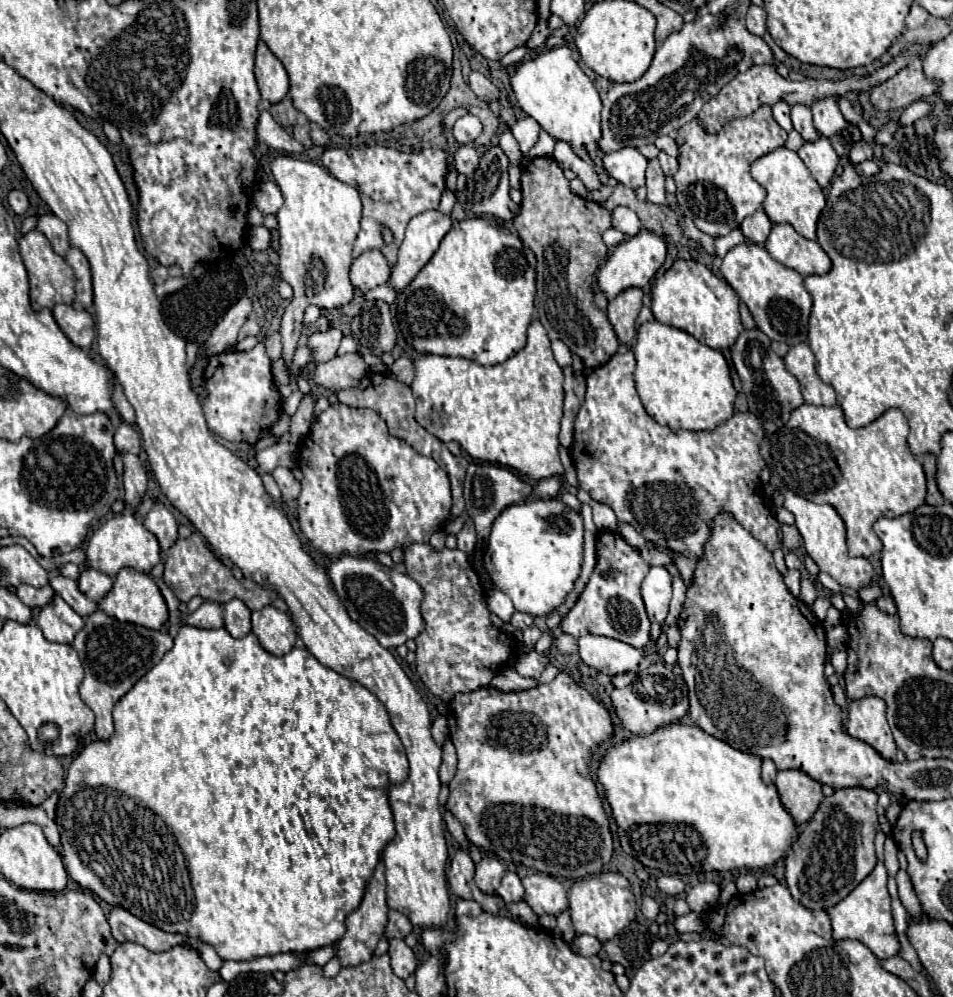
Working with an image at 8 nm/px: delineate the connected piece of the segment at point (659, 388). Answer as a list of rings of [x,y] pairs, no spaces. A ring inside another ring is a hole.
[[[650,321],[644,323],[638,329],[636,335],[636,345],[634,345],[634,355],[636,355],[636,371],[634,371],[634,381],[636,381],[636,391],[642,399],[642,405],[646,413],[660,425],[672,427],[672,429],[688,429],[688,431],[712,431],[718,425],[726,423],[734,415],[734,399],[736,399],[736,389],[730,379],[730,369],[724,359],[724,355],[700,341],[696,341],[692,335],[686,331],[674,329],[670,325]]]

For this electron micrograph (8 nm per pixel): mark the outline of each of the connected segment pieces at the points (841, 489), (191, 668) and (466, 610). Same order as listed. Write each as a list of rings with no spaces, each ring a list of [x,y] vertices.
[[[800,405],[792,411],[790,421],[772,437],[770,455],[780,473],[782,481],[800,497],[814,503],[830,503],[846,523],[848,531],[848,553],[852,557],[872,557],[882,551],[882,543],[874,533],[872,525],[880,517],[900,517],[924,503],[926,497],[926,477],[922,463],[912,455],[908,443],[908,419],[900,409],[890,409],[866,427],[852,429],[844,421],[844,413],[838,405],[816,407]]]
[[[182,625],[178,635],[174,637],[174,647],[164,655],[164,659],[154,665],[114,707],[114,735],[110,741],[92,741],[88,743],[80,755],[72,761],[72,767],[68,769],[66,775],[66,787],[60,795],[60,803],[58,803],[58,811],[56,811],[56,823],[60,827],[60,837],[62,837],[62,859],[66,865],[68,875],[82,887],[82,889],[90,889],[92,893],[96,893],[100,899],[104,899],[110,905],[122,905],[124,909],[128,909],[132,915],[140,917],[142,921],[160,927],[162,931],[174,933],[176,931],[176,921],[174,921],[174,913],[178,923],[182,923],[186,927],[186,935],[188,937],[198,937],[200,941],[212,945],[216,949],[216,953],[224,959],[224,961],[250,961],[250,959],[258,959],[264,955],[276,955],[276,953],[310,953],[316,951],[324,945],[332,945],[336,941],[342,939],[342,935],[346,933],[346,917],[358,909],[360,901],[362,901],[362,891],[366,885],[366,879],[370,879],[370,875],[374,873],[374,867],[384,851],[384,847],[392,841],[392,837],[396,835],[394,831],[394,819],[392,819],[392,811],[388,805],[388,789],[392,785],[404,783],[408,779],[408,759],[402,747],[400,737],[396,735],[390,717],[384,709],[384,705],[370,693],[366,691],[360,683],[354,683],[346,677],[342,677],[340,673],[324,667],[306,647],[294,647],[290,653],[282,655],[282,657],[274,657],[268,651],[264,651],[256,639],[254,633],[248,633],[242,639],[234,639],[230,637],[230,633],[226,629],[196,629],[190,625]]]
[[[412,543],[402,549],[406,575],[412,577],[424,591],[422,599],[422,617],[424,631],[414,639],[416,641],[416,671],[422,683],[442,701],[450,703],[452,695],[460,691],[476,691],[480,687],[488,687],[492,677],[510,667],[516,661],[516,643],[502,629],[494,627],[490,621],[490,609],[484,601],[484,591],[480,579],[472,567],[472,557],[460,549],[432,549],[430,543]]]

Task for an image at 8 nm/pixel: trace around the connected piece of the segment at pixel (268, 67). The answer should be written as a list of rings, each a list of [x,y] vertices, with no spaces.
[[[258,41],[256,49],[256,81],[262,99],[268,103],[278,103],[288,95],[288,75],[284,65],[272,55],[264,41]]]

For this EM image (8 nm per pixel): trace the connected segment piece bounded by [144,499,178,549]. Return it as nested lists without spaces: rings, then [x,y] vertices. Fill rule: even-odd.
[[[154,499],[150,513],[144,517],[144,525],[150,533],[158,537],[162,549],[170,547],[170,543],[176,541],[176,529],[178,529],[176,519],[172,517],[172,513],[166,509],[166,505],[160,499]]]

